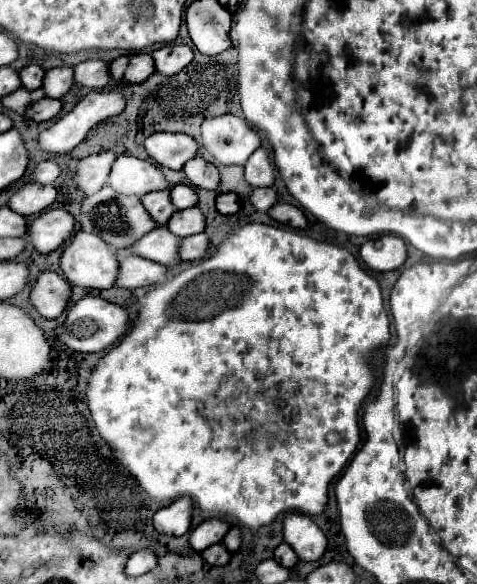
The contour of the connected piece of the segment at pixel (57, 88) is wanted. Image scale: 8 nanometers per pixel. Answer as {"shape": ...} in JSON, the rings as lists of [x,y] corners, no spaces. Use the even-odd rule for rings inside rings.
{"shape":[[[55,67],[49,69],[43,77],[45,97],[61,99],[73,85],[73,69],[71,67]]]}

